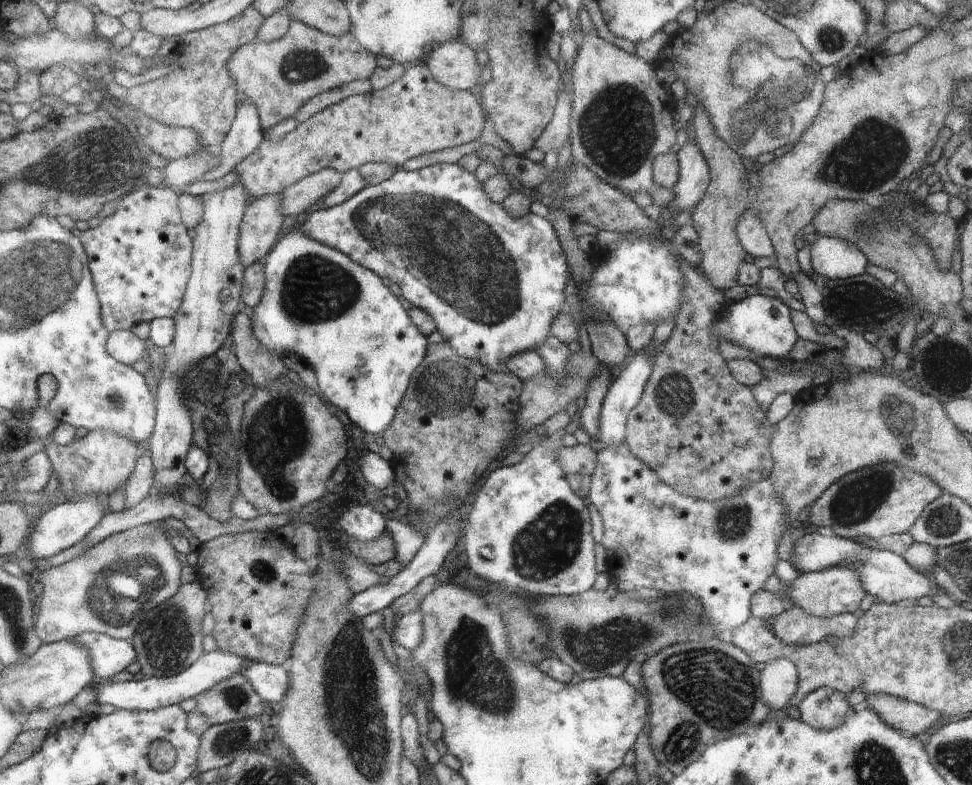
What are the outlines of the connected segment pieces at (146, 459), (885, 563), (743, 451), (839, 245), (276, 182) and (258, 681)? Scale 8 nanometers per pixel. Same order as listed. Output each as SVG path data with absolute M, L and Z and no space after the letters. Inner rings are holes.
M142 444L139 446L141 456L138 459L138 466L125 488L126 508L136 508L143 500L146 500L156 482L156 465L154 462L154 455L149 444Z
M815 529L814 532L806 532L802 538L794 542L794 566L798 568L797 572L800 575L820 572L834 566L848 566L858 574L865 594L873 595L877 602L896 603L905 599L919 600L924 596L936 596L940 592L931 575L921 575L920 572L916 572L897 549L869 548L838 535L822 535Z
M680 258L684 276L682 306L676 314L672 337L654 362L653 374L642 392L641 400L629 414L628 438L625 442L658 478L676 490L698 500L720 500L746 490L758 480L768 480L773 460L770 454L773 427L766 422L766 412L756 404L752 390L743 385L728 370L718 352L718 338L712 334L716 310L722 306L722 290L714 288L706 277L698 274Z
M820 235L811 245L811 264L814 272L828 279L862 276L870 268L866 254L852 242Z
M417 61L406 65L404 76L398 82L382 90L372 89L366 94L349 96L338 104L328 106L312 118L297 123L280 142L270 142L263 138L260 146L244 162L238 164L237 171L248 193L255 198L262 198L283 192L285 188L325 168L345 173L367 164L391 164L398 169L414 156L472 142L482 134L482 128L484 112L476 98L468 91L451 90L441 85L427 65Z
M255 662L250 666L242 666L241 675L268 704L281 702L288 692L290 678L286 666Z

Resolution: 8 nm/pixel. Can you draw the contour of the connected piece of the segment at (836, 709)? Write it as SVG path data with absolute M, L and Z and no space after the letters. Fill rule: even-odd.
M820 687L798 704L800 720L816 730L834 730L850 716L853 701L837 689Z

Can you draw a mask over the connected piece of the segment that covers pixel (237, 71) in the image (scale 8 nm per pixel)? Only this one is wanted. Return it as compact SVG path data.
M291 21L288 32L274 42L250 42L234 52L228 68L236 78L238 85L238 104L242 100L250 100L258 112L260 124L264 132L285 120L290 120L296 112L321 92L342 88L352 80L369 79L378 67L377 56L362 48L352 33L344 36L330 35L300 21Z

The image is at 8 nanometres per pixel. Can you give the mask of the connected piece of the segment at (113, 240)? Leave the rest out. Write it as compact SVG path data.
M143 184L118 202L118 210L106 217L101 225L89 228L81 235L90 257L91 268L103 304L103 317L110 332L132 330L138 324L151 323L158 317L178 314L193 276L195 239L188 234L182 218L181 196L170 187Z

